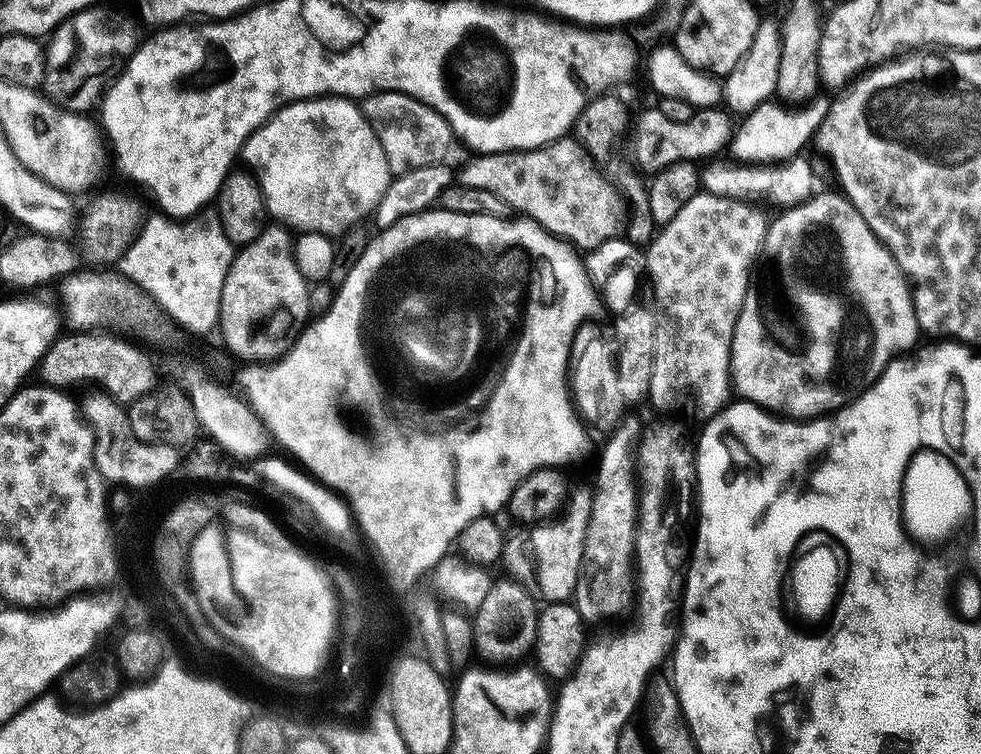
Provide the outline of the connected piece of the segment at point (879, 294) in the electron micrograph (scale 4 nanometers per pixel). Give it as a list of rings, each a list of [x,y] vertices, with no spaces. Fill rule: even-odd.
[[[813,196],[811,199],[807,201],[805,204],[798,204],[794,208],[789,208],[787,210],[781,211],[779,213],[780,217],[775,221],[774,219],[768,225],[768,232],[764,236],[764,247],[762,249],[763,259],[768,259],[768,265],[764,268],[764,276],[769,280],[769,284],[764,288],[764,296],[760,292],[756,292],[756,290],[749,291],[748,295],[744,300],[744,307],[741,310],[740,316],[737,318],[737,326],[733,332],[733,340],[731,346],[731,377],[732,377],[732,386],[735,392],[735,395],[739,397],[740,400],[748,400],[751,404],[756,404],[760,408],[765,409],[773,414],[779,414],[784,418],[791,418],[796,422],[803,422],[805,420],[810,420],[813,418],[819,418],[821,416],[826,416],[831,413],[836,412],[840,408],[844,408],[847,404],[852,403],[853,400],[856,400],[860,397],[866,389],[872,387],[872,383],[877,380],[882,373],[886,370],[888,364],[891,364],[893,360],[903,357],[905,354],[911,353],[913,349],[917,347],[916,339],[922,336],[922,331],[919,326],[918,318],[915,316],[915,308],[914,302],[912,301],[912,291],[913,289],[910,287],[909,281],[904,279],[904,274],[901,272],[898,262],[891,256],[890,250],[886,248],[886,246],[881,242],[878,237],[875,236],[873,230],[870,230],[870,226],[867,225],[867,222],[863,220],[862,214],[859,213],[857,205],[853,203],[851,199],[847,197],[840,196],[840,198],[819,198],[819,196]],[[810,270],[816,270],[820,276],[818,276],[818,280],[820,280],[820,286],[816,286],[816,282],[814,282],[814,286],[812,286],[812,274],[816,274],[816,272],[810,272]]]

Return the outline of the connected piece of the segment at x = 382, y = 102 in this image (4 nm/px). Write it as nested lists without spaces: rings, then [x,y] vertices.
[[[373,92],[371,96],[364,97],[368,101],[368,113],[364,116],[366,122],[373,126],[374,133],[380,132],[378,142],[384,140],[382,149],[388,148],[385,152],[386,162],[392,160],[389,170],[393,172],[393,177],[406,174],[410,170],[418,170],[416,164],[420,166],[430,166],[428,160],[433,164],[440,163],[436,156],[441,156],[444,161],[449,159],[449,152],[454,148],[454,137],[452,127],[448,124],[440,124],[440,115],[430,106],[426,106],[422,101],[416,100],[413,96],[407,96],[401,92]]]

